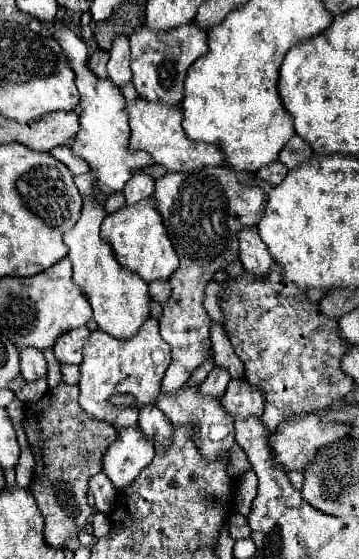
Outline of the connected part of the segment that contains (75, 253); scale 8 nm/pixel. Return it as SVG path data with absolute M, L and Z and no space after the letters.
M86 198L80 220L74 224L72 230L64 234L64 244L68 246L68 258L72 260L72 278L88 296L98 328L114 338L126 340L138 332L138 328L150 314L150 294L148 284L140 276L118 264L112 244L100 238L100 224L106 216L108 212L98 198Z

